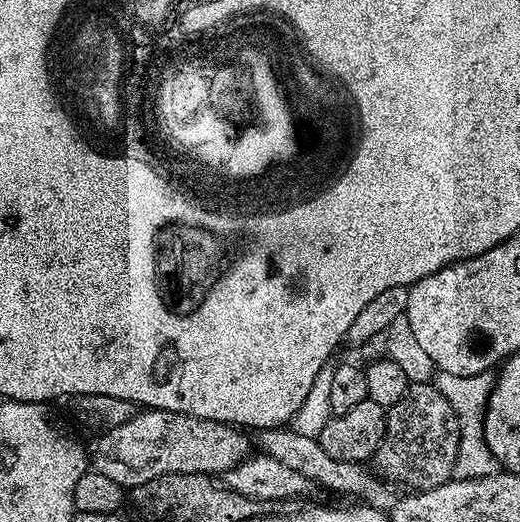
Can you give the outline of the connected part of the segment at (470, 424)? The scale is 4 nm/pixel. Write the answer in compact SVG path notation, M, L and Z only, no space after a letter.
M492 370L481 374L460 377L453 373L439 371L435 377L435 386L451 406L458 421L459 439L458 455L455 461L453 479L471 480L491 476L498 470L495 455L492 454L484 439L484 417L486 415L488 397L495 386L496 376Z

